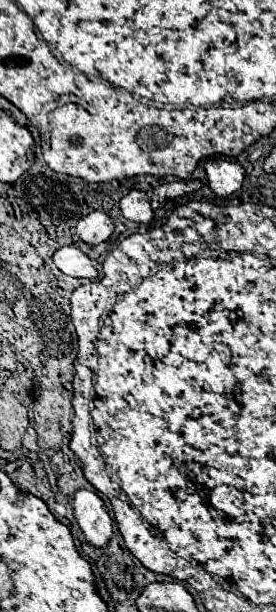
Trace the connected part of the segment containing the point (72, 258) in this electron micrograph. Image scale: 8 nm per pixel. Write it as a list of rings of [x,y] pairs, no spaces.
[[[61,247],[53,253],[53,263],[57,269],[69,277],[81,277],[81,279],[95,279],[97,267],[95,261],[91,261],[81,249],[77,247]]]

